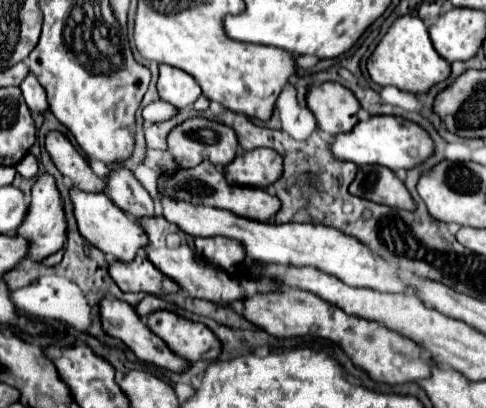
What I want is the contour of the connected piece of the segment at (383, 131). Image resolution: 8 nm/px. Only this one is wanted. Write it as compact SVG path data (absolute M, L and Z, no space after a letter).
M373 116L367 122L359 122L351 132L339 134L331 144L331 152L335 158L351 160L359 166L379 164L393 172L401 172L423 164L435 152L435 144L429 132L403 116Z

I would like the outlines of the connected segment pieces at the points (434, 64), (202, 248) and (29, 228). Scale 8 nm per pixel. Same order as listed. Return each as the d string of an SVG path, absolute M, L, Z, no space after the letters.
M401 16L393 22L389 32L383 36L379 46L371 54L371 58L367 62L367 70L375 84L395 86L399 90L413 92L413 94L429 92L435 84L447 80L451 74L449 62L443 60L435 52L431 40L429 40L429 32L425 28L423 20L419 20L417 16Z
M227 236L197 238L195 246L197 246L197 252L205 260L209 260L211 264L215 264L221 270L231 270L233 266L241 264L247 258L241 242L227 238Z
M49 174L37 176L31 192L33 194L31 194L31 204L29 204L29 214L25 222L19 226L17 234L29 240L29 258L37 260L37 258L47 258L53 252L63 248L67 240L67 218L65 218L63 203L53 176Z

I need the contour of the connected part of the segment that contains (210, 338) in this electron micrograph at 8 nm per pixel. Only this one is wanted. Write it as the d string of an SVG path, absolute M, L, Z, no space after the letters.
M159 310L147 316L147 326L155 332L165 344L189 362L203 360L203 356L211 350L211 360L217 360L223 352L221 340L201 322L193 322L177 316L175 312Z

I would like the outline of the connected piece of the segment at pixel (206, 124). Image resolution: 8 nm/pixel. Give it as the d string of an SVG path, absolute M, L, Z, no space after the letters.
M191 118L191 120L179 124L169 134L167 144L169 144L169 152L173 154L175 162L181 168L195 168L203 160L209 160L213 166L225 168L237 154L237 134L235 134L235 130L225 126L225 124L205 120L205 118Z

